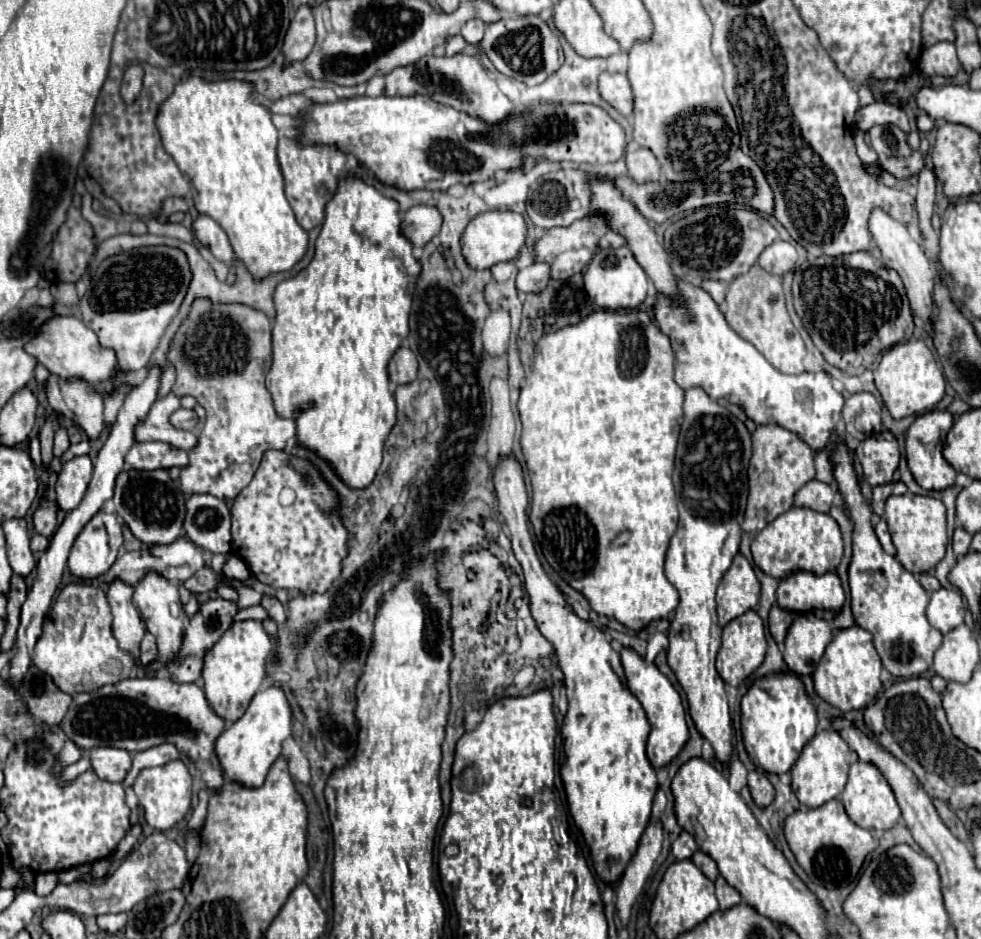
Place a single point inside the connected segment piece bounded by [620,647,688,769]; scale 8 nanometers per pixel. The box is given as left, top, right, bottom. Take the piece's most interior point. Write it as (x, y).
(660, 700)

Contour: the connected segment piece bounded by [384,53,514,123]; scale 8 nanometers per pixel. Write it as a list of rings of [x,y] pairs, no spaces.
[[[458,53],[454,57],[430,55],[408,67],[396,67],[392,73],[386,75],[384,95],[414,95],[414,93],[428,95],[438,103],[456,107],[458,111],[468,111],[470,115],[476,115],[486,123],[498,123],[514,113],[514,105],[498,89],[496,81],[490,79],[490,75],[484,71],[478,55],[464,53]]]

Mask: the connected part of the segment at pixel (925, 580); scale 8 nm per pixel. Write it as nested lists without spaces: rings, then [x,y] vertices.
[[[922,573],[922,575],[918,577],[918,581],[920,581],[920,585],[922,585],[928,593],[934,593],[934,591],[940,589],[940,581],[938,581],[932,573]]]

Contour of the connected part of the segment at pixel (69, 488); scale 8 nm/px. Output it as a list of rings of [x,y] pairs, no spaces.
[[[88,455],[74,457],[64,463],[56,483],[56,503],[64,511],[72,511],[80,505],[92,477],[92,461]]]

